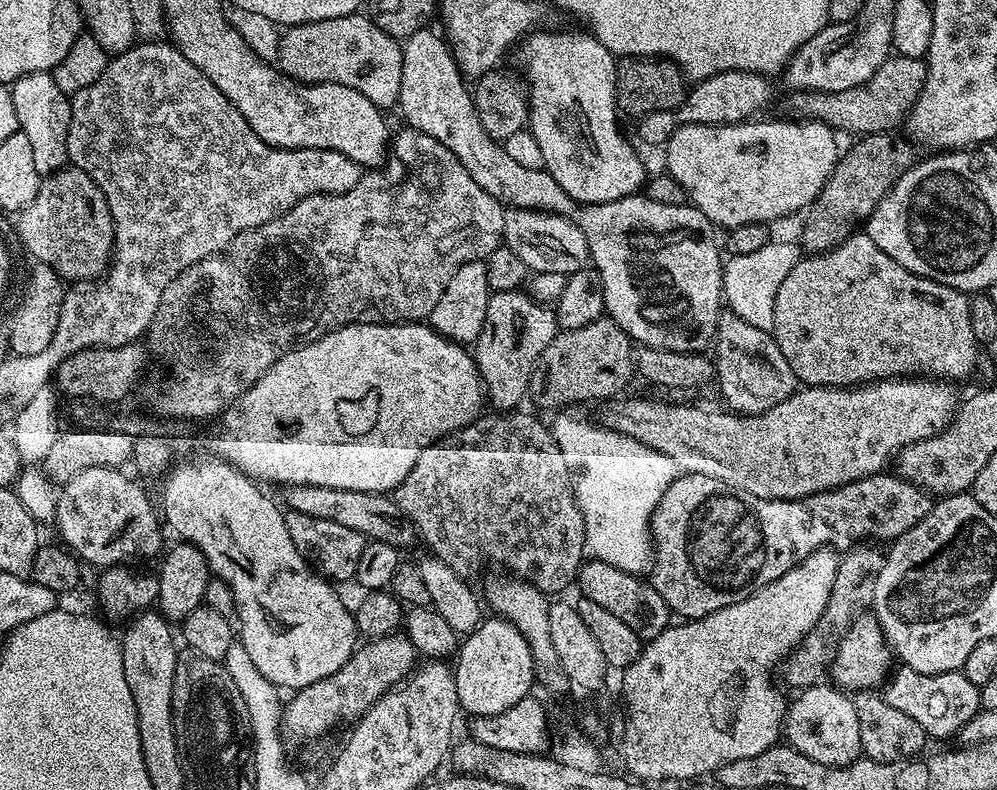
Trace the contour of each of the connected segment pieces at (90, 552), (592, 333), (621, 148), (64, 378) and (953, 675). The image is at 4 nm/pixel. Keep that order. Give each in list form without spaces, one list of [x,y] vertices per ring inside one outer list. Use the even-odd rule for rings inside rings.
[[[119,468],[85,470],[59,489],[54,527],[85,565],[120,566],[131,556],[161,555],[161,517],[156,517],[151,498],[126,473]]]
[[[601,318],[590,322],[586,326],[578,326],[571,330],[557,331],[556,337],[550,342],[550,346],[546,346],[546,350],[542,350],[542,354],[538,358],[538,362],[534,366],[534,374],[528,383],[528,396],[540,408],[560,408],[556,410],[564,410],[567,404],[584,404],[587,400],[608,400],[611,396],[616,396],[628,383],[634,380],[634,342],[626,334],[626,330],[622,330],[622,326],[618,326],[613,320]]]
[[[537,30],[524,37],[519,45],[520,53],[516,60],[528,79],[526,95],[528,98],[528,128],[538,138],[542,150],[544,171],[550,173],[554,182],[570,194],[577,204],[601,204],[614,202],[623,196],[635,196],[645,187],[644,164],[632,144],[620,133],[616,121],[616,62],[602,42],[584,32],[548,32]]]
[[[139,343],[118,346],[117,348],[87,348],[78,350],[78,354],[70,354],[58,366],[54,377],[54,388],[61,397],[69,396],[72,400],[97,400],[100,404],[112,404],[115,400],[124,399],[128,391],[136,384],[140,371],[144,368],[144,356],[146,352]]]
[[[900,666],[891,673],[890,679],[883,685],[882,695],[886,703],[894,706],[894,710],[902,710],[902,714],[910,714],[910,718],[914,718],[914,722],[918,722],[918,726],[922,726],[922,730],[929,737],[955,737],[962,730],[962,726],[966,726],[966,722],[970,722],[970,718],[974,718],[981,709],[980,689],[974,682],[970,682],[970,678],[964,676],[963,671],[918,674],[912,668]]]

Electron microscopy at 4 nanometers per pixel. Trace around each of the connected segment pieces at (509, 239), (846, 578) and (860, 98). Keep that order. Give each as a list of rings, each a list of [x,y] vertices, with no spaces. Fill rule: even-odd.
[[[508,208],[504,214],[503,243],[533,273],[564,272],[571,274],[589,267],[590,253],[586,234],[567,216],[556,216],[552,212],[531,212],[525,208]]]
[[[856,546],[840,556],[840,565],[834,578],[834,590],[822,618],[806,634],[806,638],[783,661],[784,680],[795,690],[811,688],[829,675],[832,659],[836,653],[836,642],[852,625],[852,621],[861,615],[860,607],[867,605],[872,598],[874,582],[884,565],[885,553],[879,552],[876,546]]]
[[[899,54],[889,55],[874,74],[854,86],[853,89],[837,92],[789,91],[784,100],[784,108],[794,120],[817,120],[830,126],[837,133],[856,132],[857,137],[891,133],[905,123],[909,110],[914,106],[928,73],[927,63],[921,58],[910,58]]]

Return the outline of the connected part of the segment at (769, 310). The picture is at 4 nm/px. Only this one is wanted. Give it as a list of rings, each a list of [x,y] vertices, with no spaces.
[[[770,242],[755,254],[734,256],[724,264],[723,299],[732,313],[742,318],[742,322],[750,322],[750,326],[758,326],[758,330],[771,332],[774,326],[774,298],[778,298],[778,286],[782,286],[786,274],[790,274],[790,270],[794,270],[794,266],[802,258],[801,249],[793,244]]]

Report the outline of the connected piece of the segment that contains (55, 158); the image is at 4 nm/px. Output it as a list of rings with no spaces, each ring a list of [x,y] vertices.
[[[35,72],[26,74],[22,78],[13,80],[11,85],[14,100],[14,114],[18,114],[20,131],[26,134],[30,141],[30,154],[34,157],[34,166],[38,169],[41,178],[49,176],[69,163],[68,158],[68,131],[70,130],[70,110],[72,102],[69,93],[58,90],[58,82],[54,82],[51,72]]]

